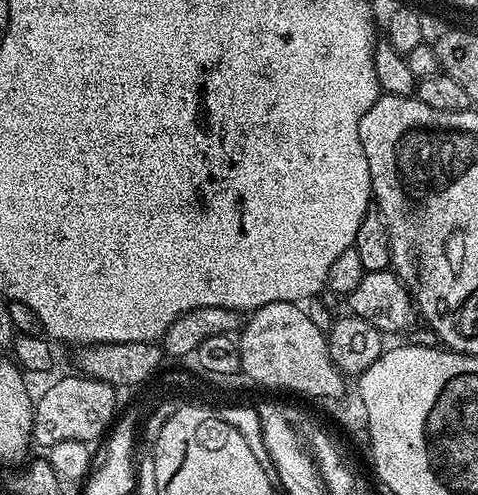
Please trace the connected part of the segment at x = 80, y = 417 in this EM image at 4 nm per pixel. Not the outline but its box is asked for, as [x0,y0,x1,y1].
[33,373,118,449]

